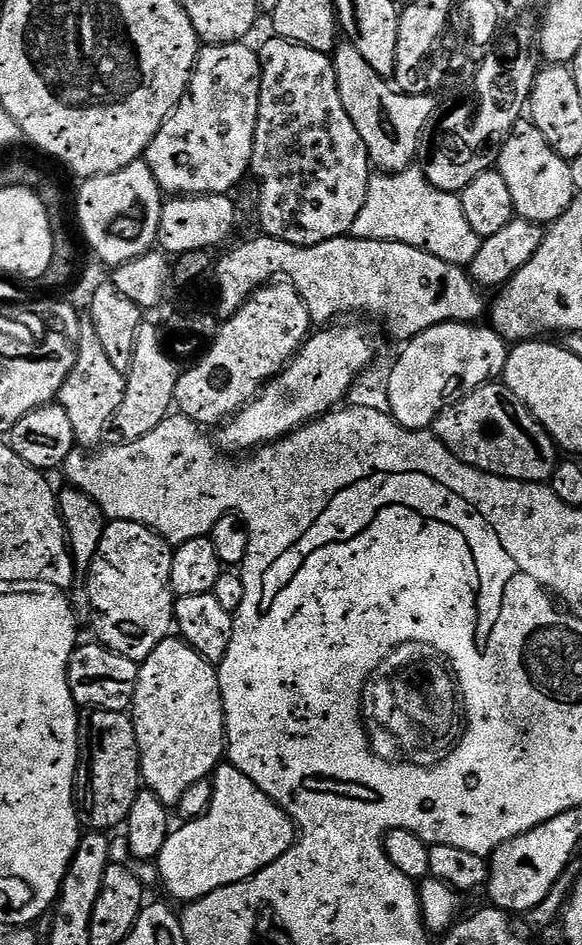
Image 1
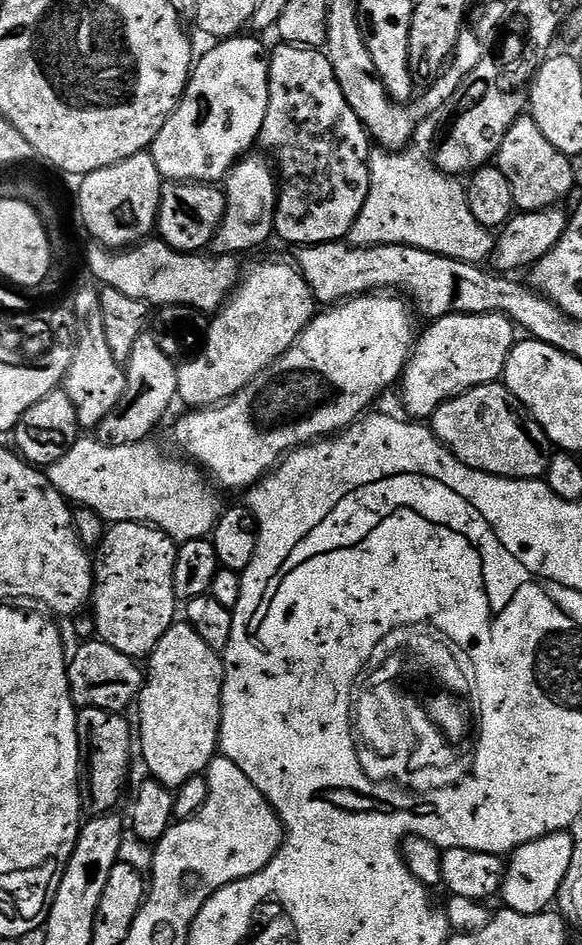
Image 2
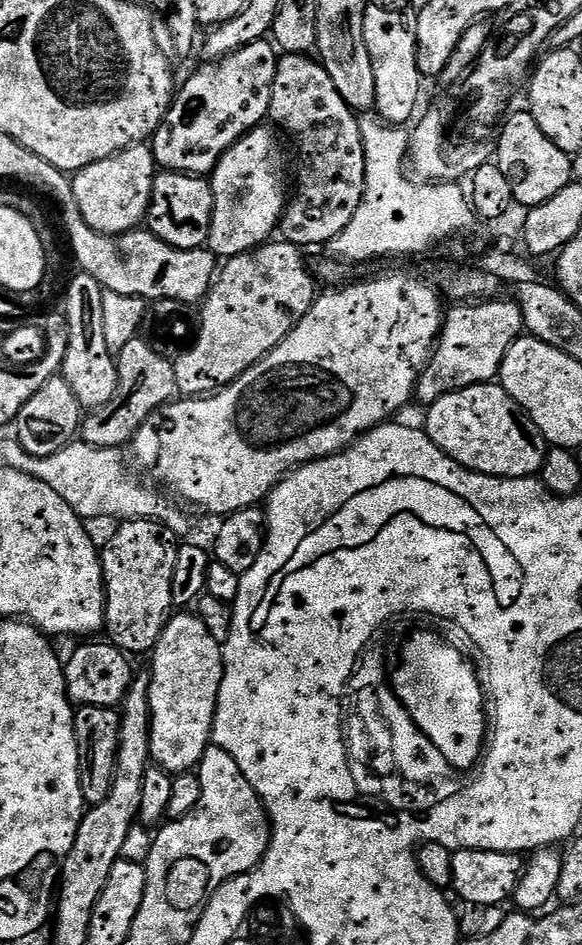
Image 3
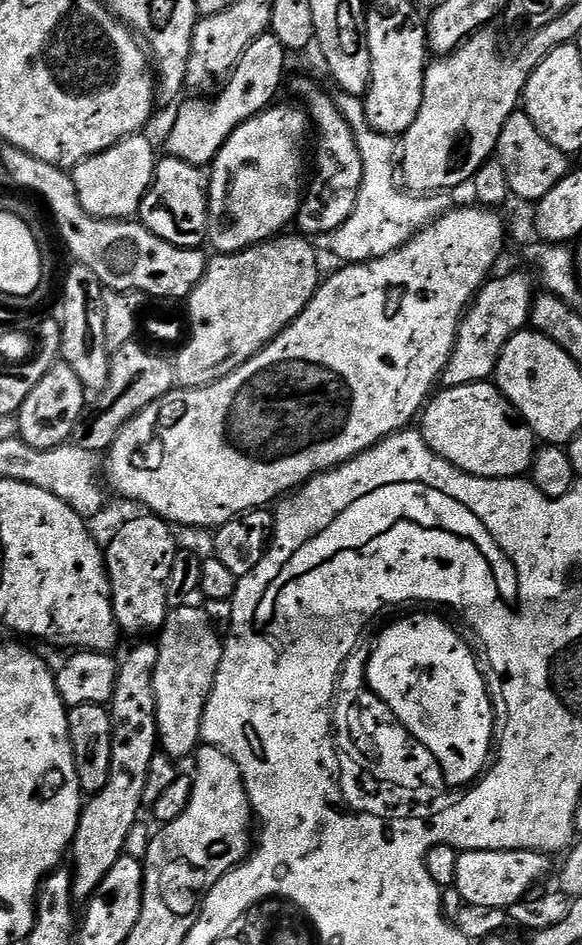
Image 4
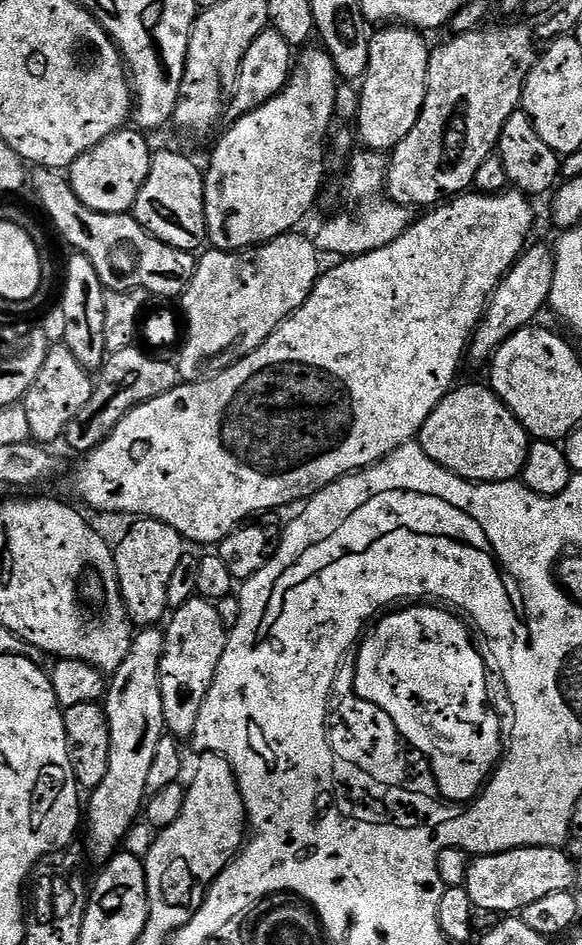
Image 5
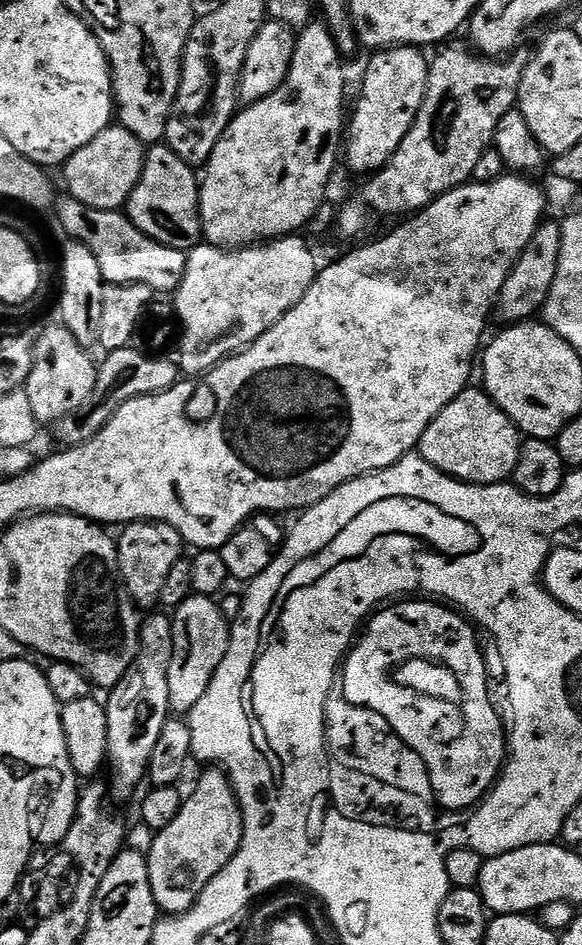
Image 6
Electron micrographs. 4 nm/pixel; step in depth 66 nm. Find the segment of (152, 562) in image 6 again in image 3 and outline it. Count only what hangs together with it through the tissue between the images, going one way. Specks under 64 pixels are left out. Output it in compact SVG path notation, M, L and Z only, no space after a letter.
M125 520L119 525L110 544L100 552L100 565L104 571L104 628L108 632L107 639L121 652L148 654L156 647L162 630L174 612L172 579L177 547L177 533L171 532L159 520Z

